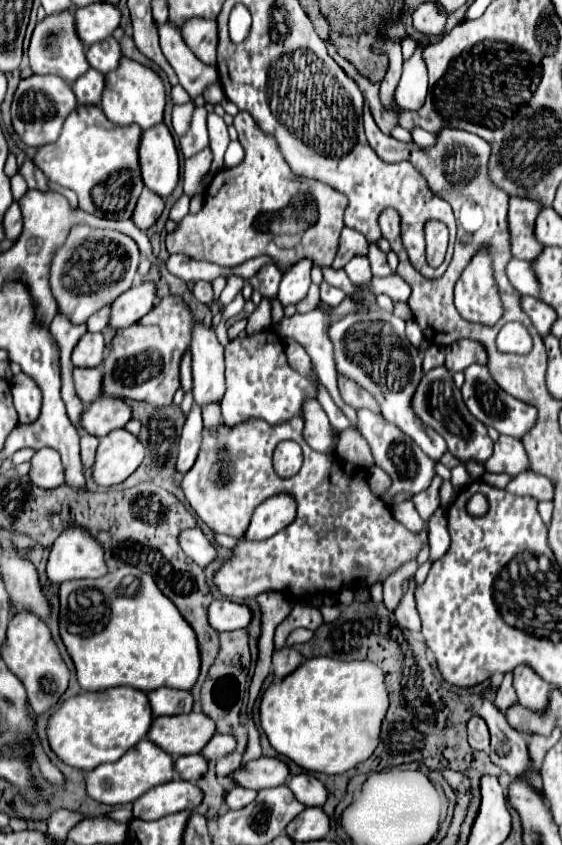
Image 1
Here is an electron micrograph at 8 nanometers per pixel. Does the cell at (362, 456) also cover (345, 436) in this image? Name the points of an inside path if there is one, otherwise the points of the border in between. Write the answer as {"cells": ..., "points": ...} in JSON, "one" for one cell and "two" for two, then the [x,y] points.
{"cells":"one","points":[[355,441]]}

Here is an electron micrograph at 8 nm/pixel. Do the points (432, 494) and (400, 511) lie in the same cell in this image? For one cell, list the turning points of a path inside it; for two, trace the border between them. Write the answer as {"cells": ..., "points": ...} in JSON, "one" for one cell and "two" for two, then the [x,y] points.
{"cells":"two","points":[[411,500],[415,503],[416,509],[418,510],[420,517],[426,523]]}

